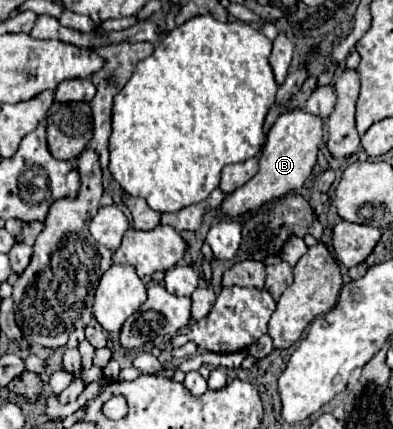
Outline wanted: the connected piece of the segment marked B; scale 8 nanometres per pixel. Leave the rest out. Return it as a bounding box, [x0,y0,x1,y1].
[222,110,324,216]

